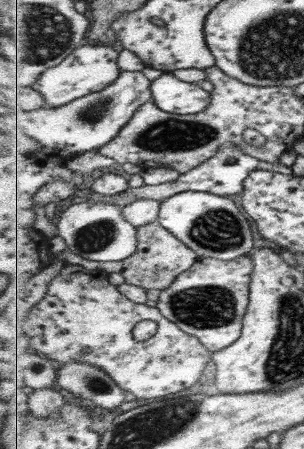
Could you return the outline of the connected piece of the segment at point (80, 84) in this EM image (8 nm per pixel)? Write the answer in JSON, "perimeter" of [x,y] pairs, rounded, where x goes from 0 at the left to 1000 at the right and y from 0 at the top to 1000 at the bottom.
{"perimeter":[[[270,98],[240,120],[191,147],[161,151],[105,196],[132,203],[151,220],[151,241],[194,241],[234,232],[243,223],[329,205],[388,178],[401,151],[391,145],[398,107],[382,100]]]}

